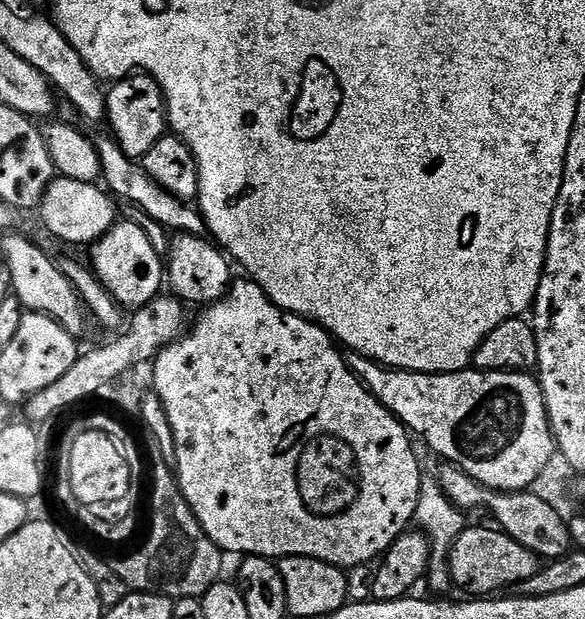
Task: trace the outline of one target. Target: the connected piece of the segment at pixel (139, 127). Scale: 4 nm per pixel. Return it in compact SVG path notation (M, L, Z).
M133 73L127 79L117 79L107 88L104 100L107 126L112 126L111 138L131 161L143 160L150 149L166 133L166 108L162 89L149 75Z

